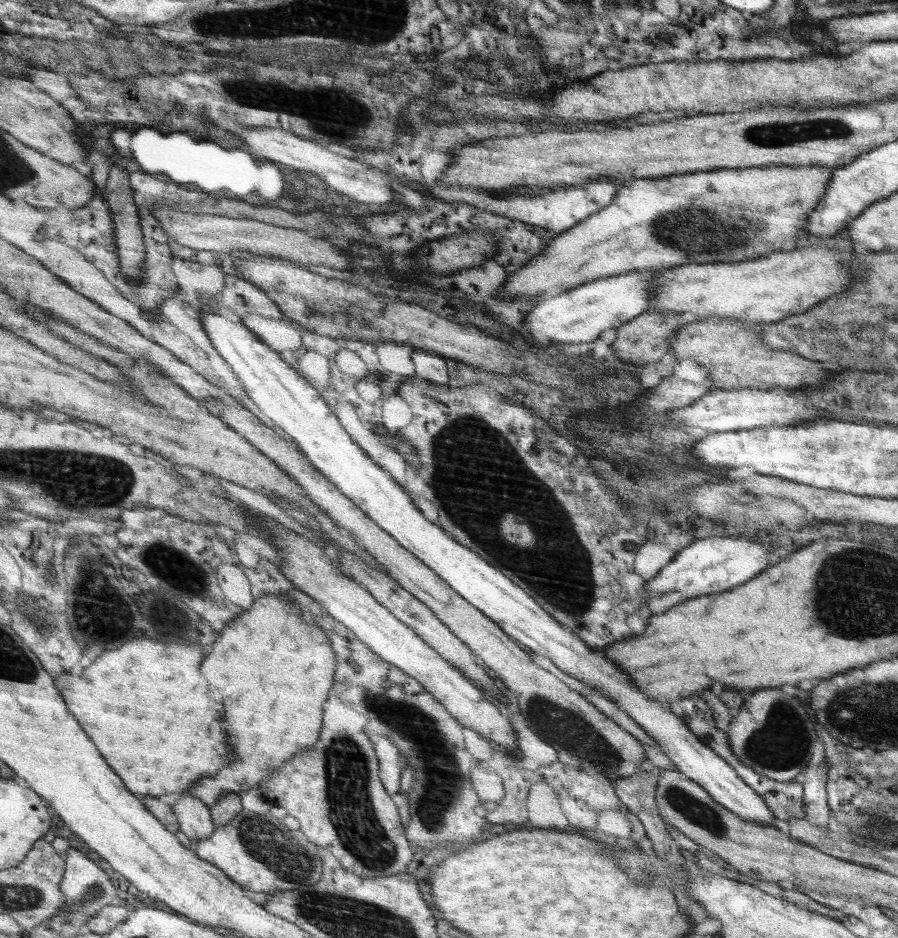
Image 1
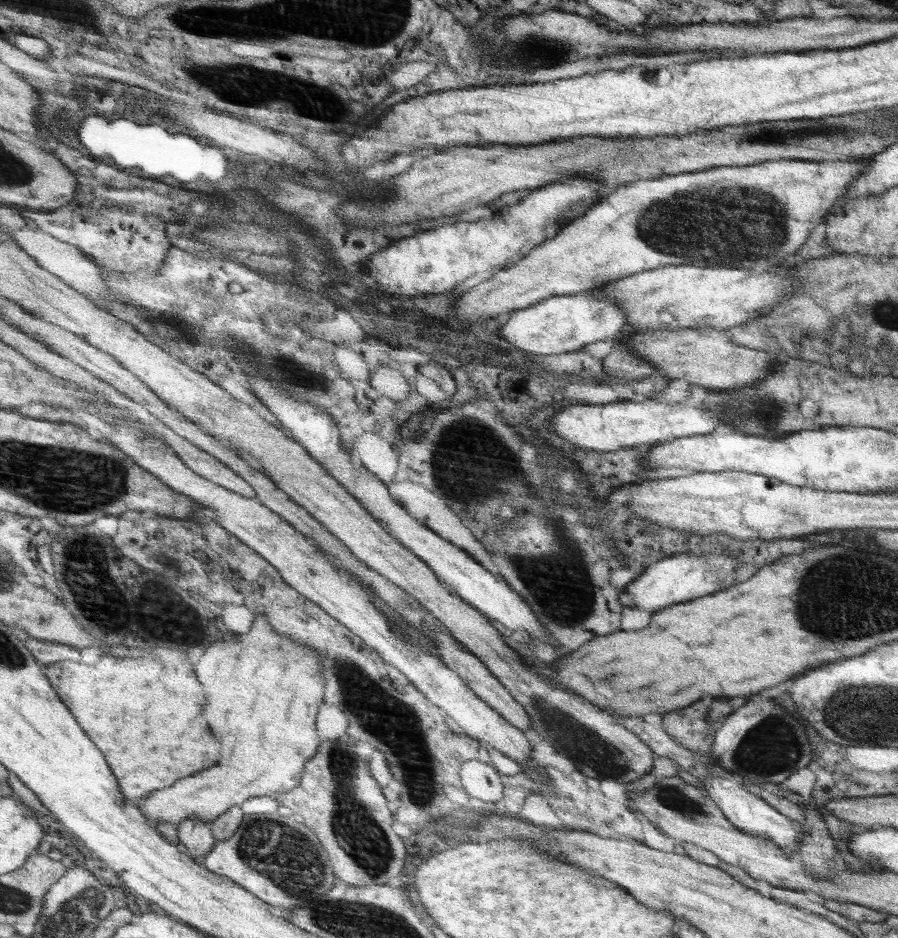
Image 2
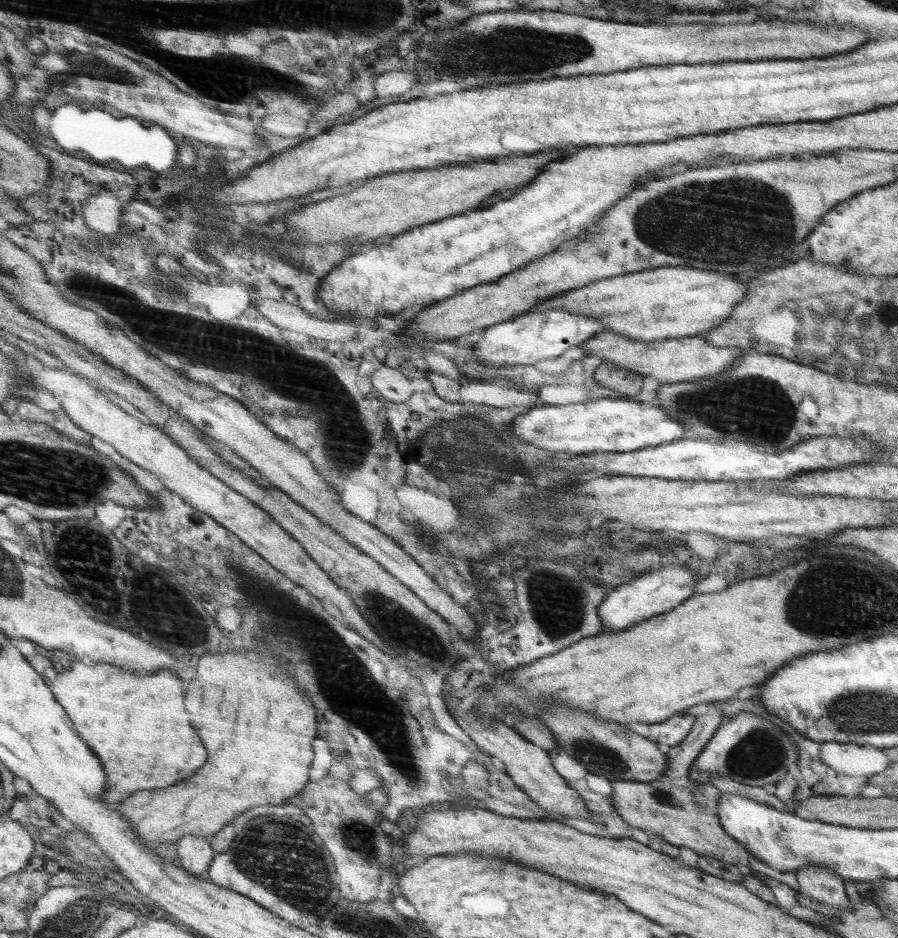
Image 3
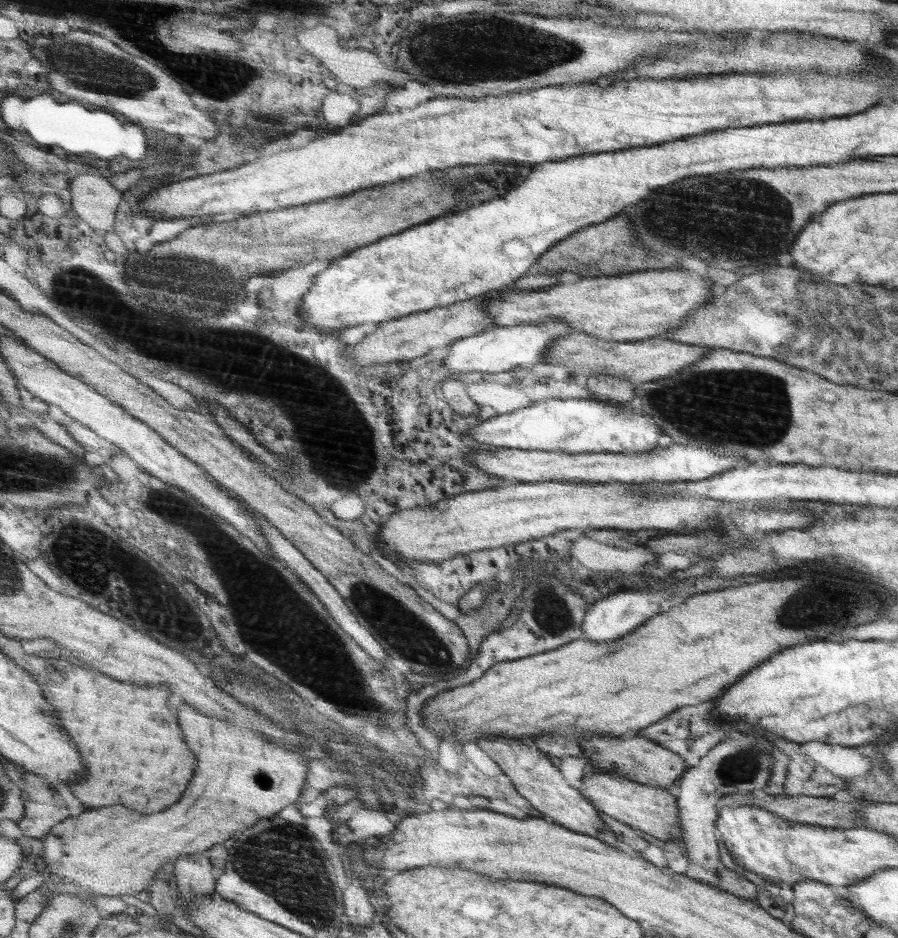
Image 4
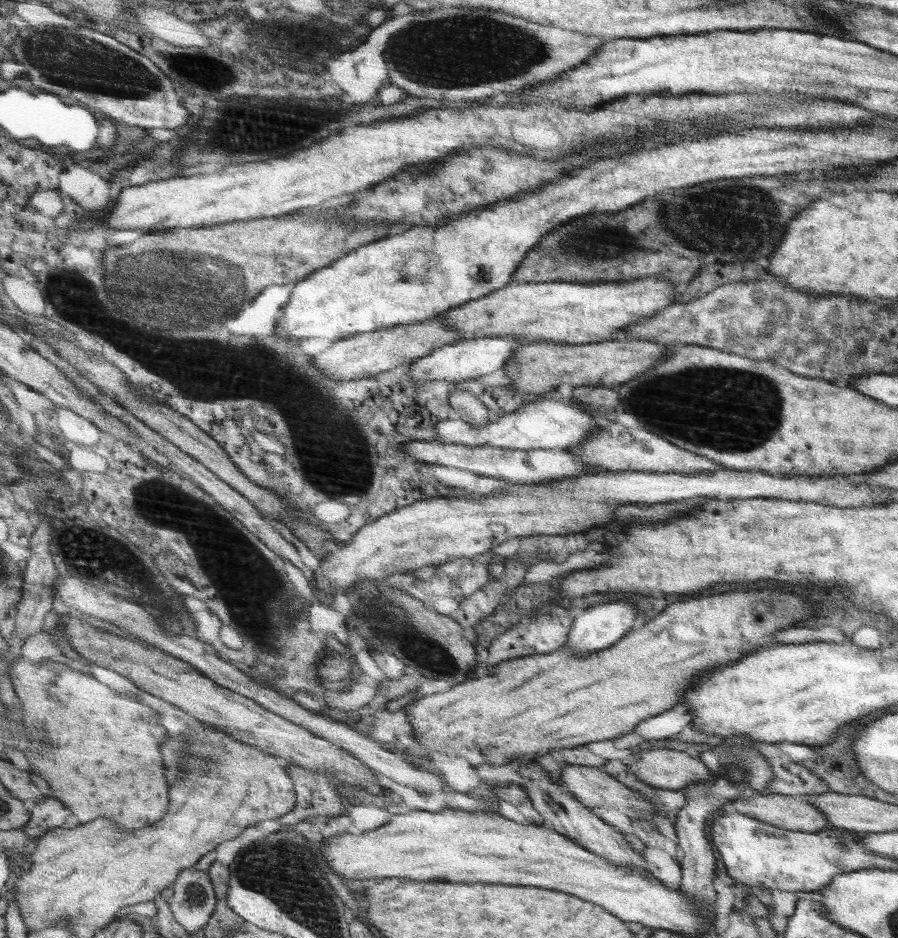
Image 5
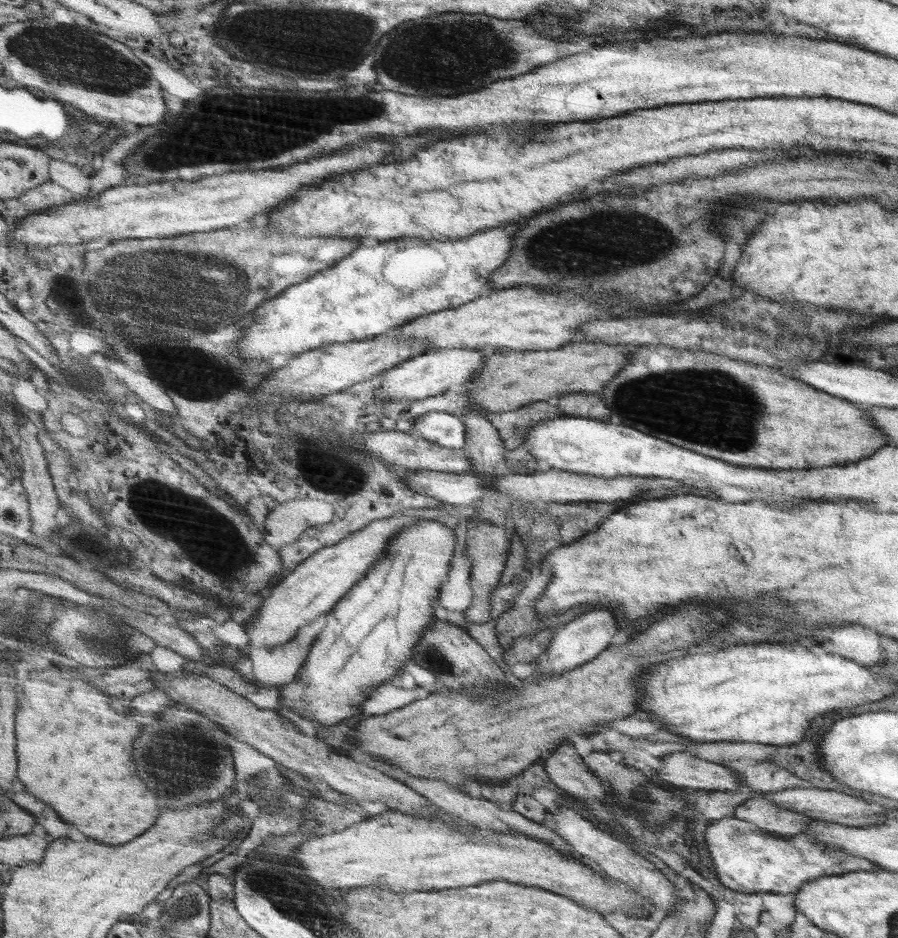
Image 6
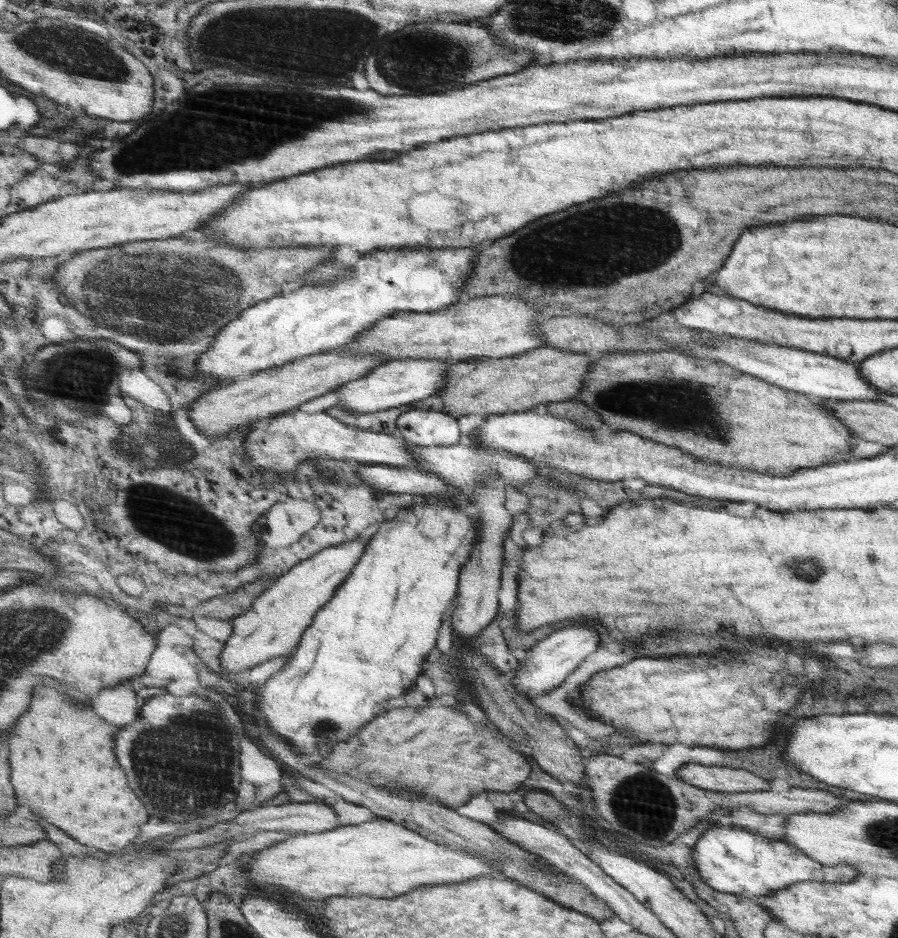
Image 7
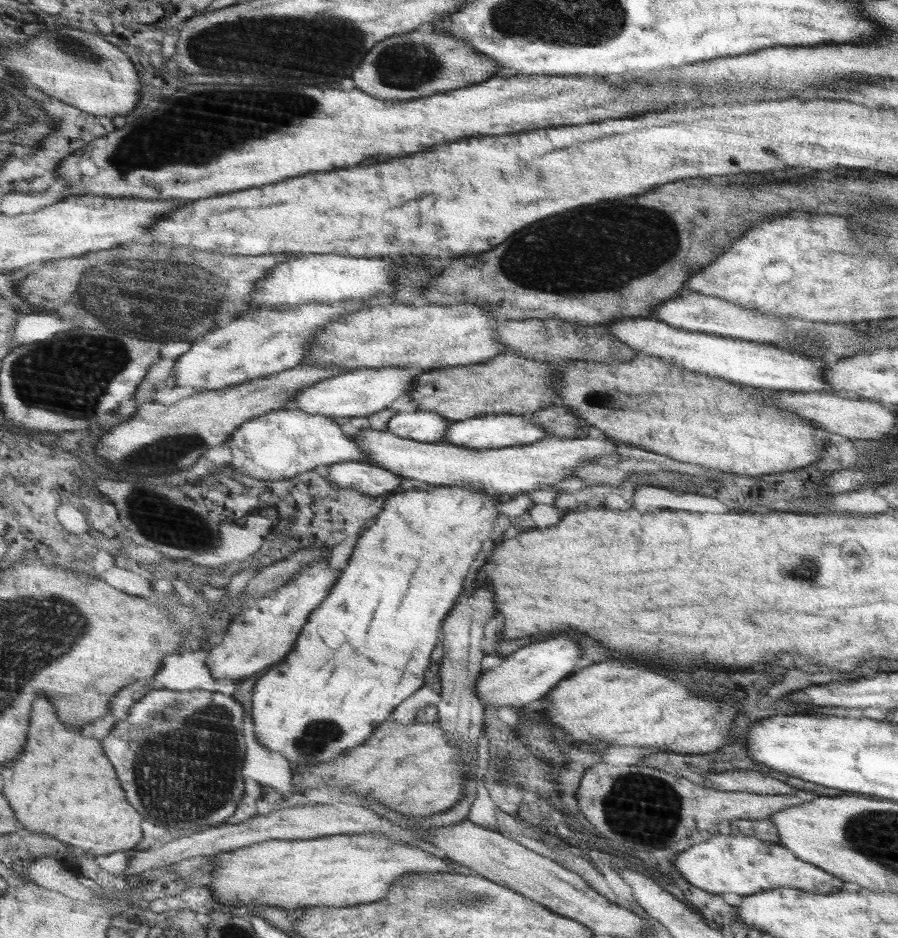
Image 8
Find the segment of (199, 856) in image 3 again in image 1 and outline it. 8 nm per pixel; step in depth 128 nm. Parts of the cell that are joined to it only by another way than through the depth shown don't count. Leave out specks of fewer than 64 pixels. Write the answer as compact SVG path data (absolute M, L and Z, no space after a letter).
M184 792L180 800L176 801L175 811L181 824L181 830L195 844L200 839L208 839L216 832L213 809L200 797Z

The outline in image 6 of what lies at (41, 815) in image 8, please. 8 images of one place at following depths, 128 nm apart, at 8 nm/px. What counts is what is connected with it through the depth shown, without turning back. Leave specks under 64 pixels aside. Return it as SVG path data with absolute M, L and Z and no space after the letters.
M58 666L50 668L50 676L48 672L36 676L34 671L32 680L21 684L21 691L22 688L17 716L19 784L58 808L66 820L80 826L86 835L98 836L98 842L121 845L148 832L158 822L160 812L152 810L158 808L160 800L140 778L134 760L134 742L142 736L144 724L114 710L112 696L92 682L82 678L66 680Z

